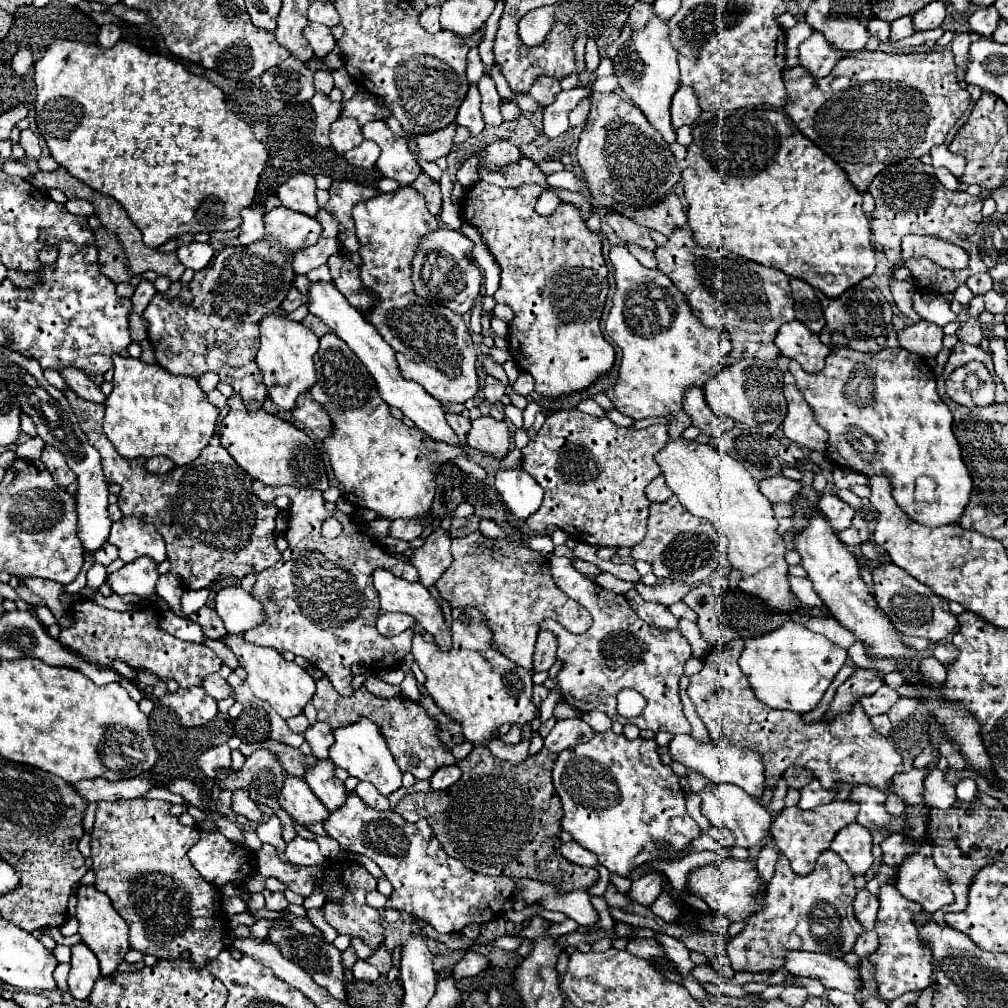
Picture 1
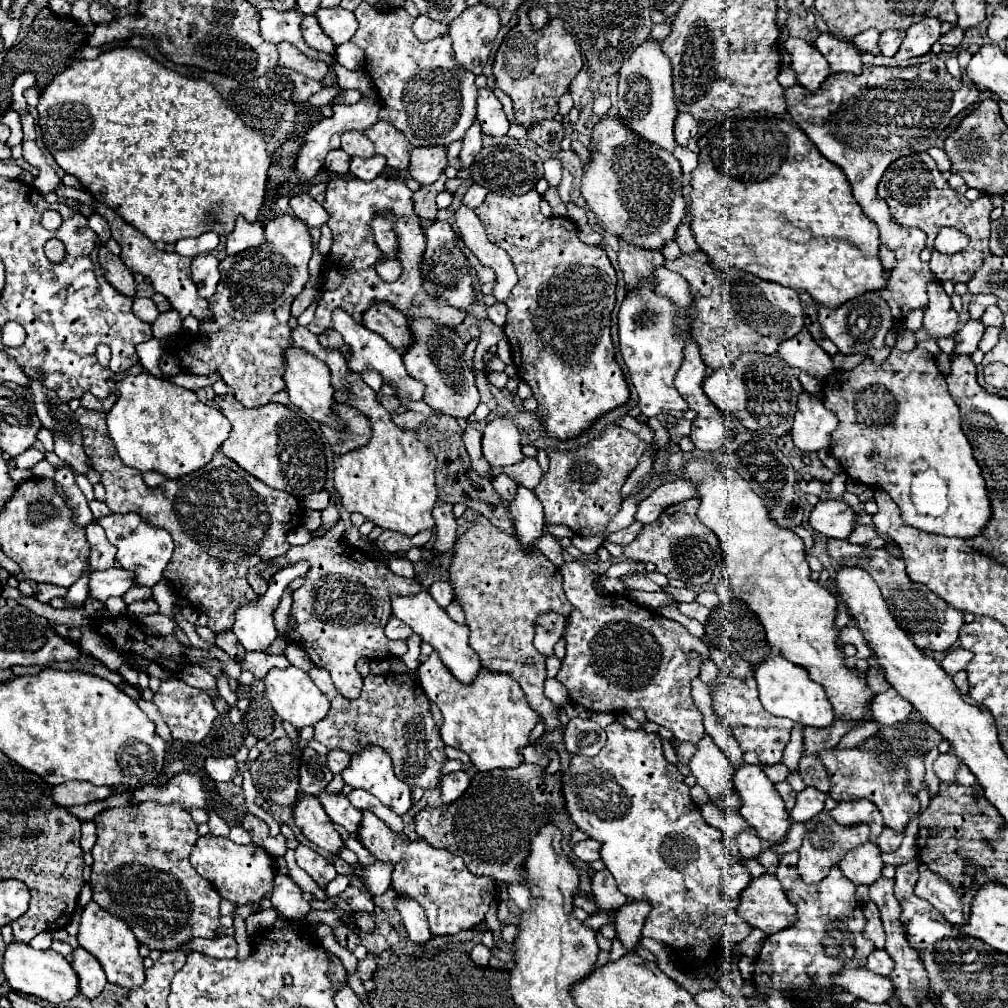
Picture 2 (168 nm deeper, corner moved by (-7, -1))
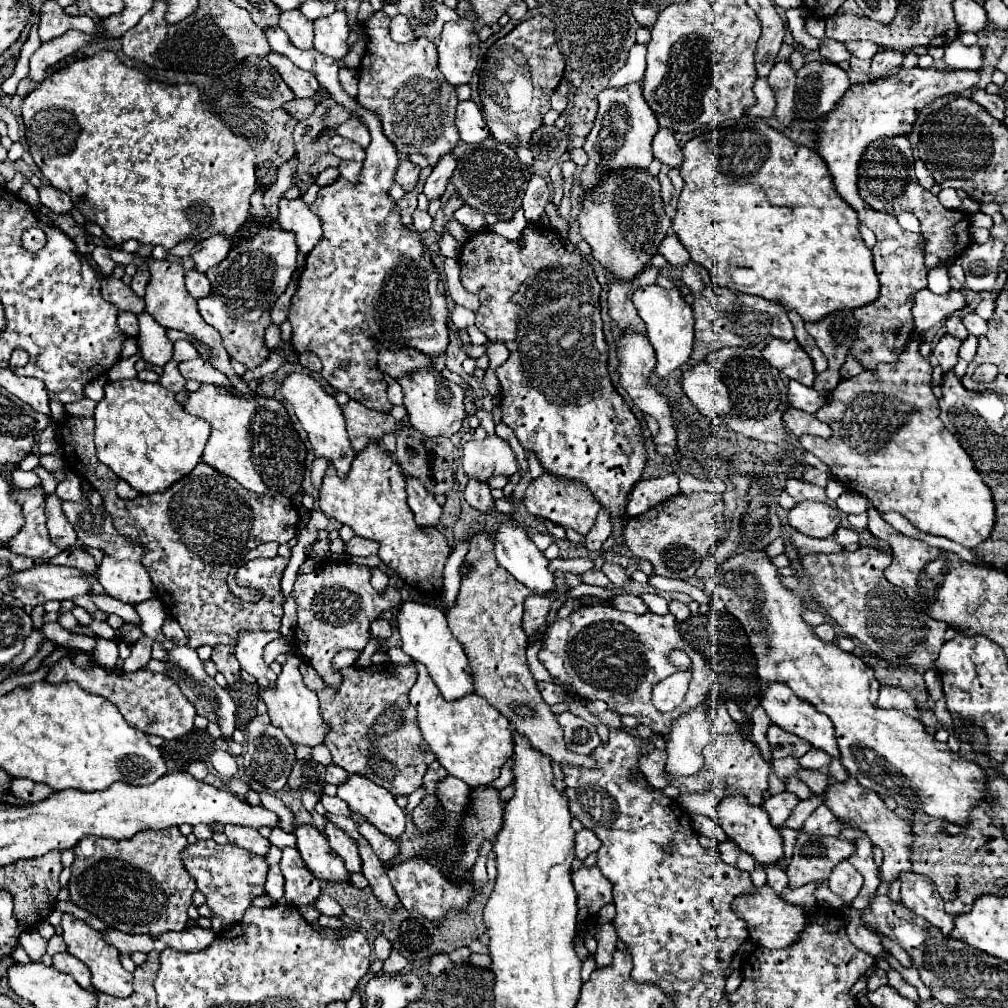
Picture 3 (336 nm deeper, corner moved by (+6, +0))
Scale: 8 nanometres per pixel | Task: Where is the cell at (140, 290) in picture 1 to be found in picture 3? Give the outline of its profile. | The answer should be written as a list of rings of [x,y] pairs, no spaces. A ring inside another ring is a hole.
[[[119,312],[119,328],[127,334],[127,336],[137,336],[139,334],[139,324],[137,324],[137,316],[131,312]]]

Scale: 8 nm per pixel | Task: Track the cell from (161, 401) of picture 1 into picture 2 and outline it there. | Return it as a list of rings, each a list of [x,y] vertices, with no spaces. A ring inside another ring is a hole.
[[[150,373],[128,375],[116,387],[120,395],[106,419],[108,435],[122,463],[140,473],[158,471],[168,479],[188,475],[208,465],[230,435],[228,419],[218,409],[200,403],[190,389]]]

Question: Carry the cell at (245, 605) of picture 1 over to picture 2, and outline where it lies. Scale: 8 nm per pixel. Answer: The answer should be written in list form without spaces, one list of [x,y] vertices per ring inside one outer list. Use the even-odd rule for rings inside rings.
[[[288,567],[282,569],[276,575],[276,581],[270,583],[266,595],[262,595],[256,603],[248,603],[236,611],[236,623],[232,631],[246,651],[268,653],[268,647],[278,637],[272,611],[278,607],[280,597],[292,579],[294,577],[288,573]]]

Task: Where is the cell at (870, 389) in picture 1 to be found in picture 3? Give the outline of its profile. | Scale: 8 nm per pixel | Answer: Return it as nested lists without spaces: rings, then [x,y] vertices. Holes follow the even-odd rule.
[[[909,340],[897,362],[863,370],[859,376],[841,380],[837,388],[829,392],[825,406],[821,406],[815,416],[831,426],[831,438],[805,434],[799,442],[807,452],[825,462],[845,488],[869,498],[879,512],[899,512],[921,532],[945,536],[965,548],[975,548],[991,534],[995,506],[991,490],[987,490],[979,478],[969,454],[939,420],[939,404],[931,392],[931,370],[931,364],[919,354],[919,340]]]

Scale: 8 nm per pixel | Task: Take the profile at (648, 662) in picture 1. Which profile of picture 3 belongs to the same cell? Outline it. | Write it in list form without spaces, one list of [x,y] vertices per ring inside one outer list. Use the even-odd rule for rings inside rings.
[[[593,604],[571,612],[569,618],[557,620],[547,630],[543,648],[539,650],[541,664],[551,672],[553,682],[571,688],[571,694],[581,700],[603,700],[609,710],[619,714],[631,714],[641,724],[647,724],[655,734],[669,734],[673,720],[687,714],[705,700],[709,686],[713,684],[713,672],[705,658],[695,652],[679,634],[675,616],[657,614],[635,614],[621,612],[613,606]],[[671,648],[681,648],[691,658],[691,682],[685,700],[671,712],[659,712],[651,704],[651,690],[657,682],[675,674],[677,668],[667,662],[667,652]]]

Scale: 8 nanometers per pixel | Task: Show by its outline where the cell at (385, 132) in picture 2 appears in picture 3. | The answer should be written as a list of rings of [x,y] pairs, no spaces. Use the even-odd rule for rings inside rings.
[[[353,116],[351,120],[347,120],[347,122],[343,122],[343,124],[337,128],[337,134],[343,136],[343,138],[353,140],[353,142],[357,142],[357,144],[361,144],[363,148],[367,148],[369,142],[371,142],[371,136],[369,136],[367,126],[365,126],[359,118],[355,118],[355,116]]]

